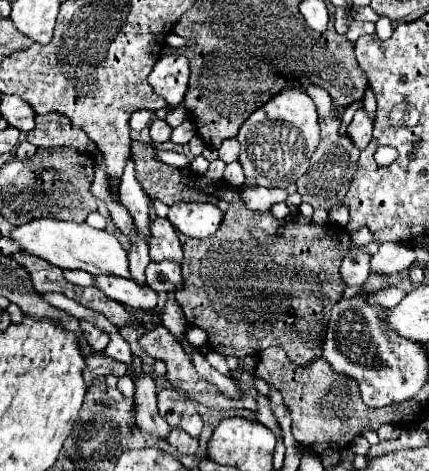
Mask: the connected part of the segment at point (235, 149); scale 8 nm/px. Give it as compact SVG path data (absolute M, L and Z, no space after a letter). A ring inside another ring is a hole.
M225 139L219 147L219 159L225 163L233 163L239 157L239 143L237 139Z

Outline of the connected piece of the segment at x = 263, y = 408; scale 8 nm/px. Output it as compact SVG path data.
M257 393L257 421L261 421L263 425L267 425L269 429L277 429L277 421L275 421L275 415L271 411L271 405L269 405L269 399L263 395L263 393Z

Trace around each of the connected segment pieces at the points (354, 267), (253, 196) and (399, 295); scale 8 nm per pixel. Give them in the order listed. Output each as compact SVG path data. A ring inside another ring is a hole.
M351 251L341 265L341 279L347 287L363 285L369 277L369 255L363 251Z
M243 185L239 193L247 209L257 211L257 213L267 213L273 203L285 201L287 197L287 191L283 189L263 189L263 187L247 187L247 185Z
M387 287L385 291L381 289L381 291L377 291L375 295L371 293L369 295L371 299L369 299L369 303L373 303L373 305L381 305L381 307L395 307L403 297L405 297L405 291L401 289L401 287Z

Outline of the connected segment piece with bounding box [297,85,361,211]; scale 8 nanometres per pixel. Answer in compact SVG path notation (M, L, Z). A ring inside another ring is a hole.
M309 85L305 91L315 101L317 111L319 111L321 141L319 141L319 147L315 149L315 153L309 161L307 173L297 179L297 191L301 195L301 201L309 203L313 209L333 211L333 209L341 207L345 191L349 189L349 183L353 181L353 175L357 173L357 161L359 161L361 149L353 143L353 139L347 133L339 133L341 113L337 111L333 97L319 85Z

